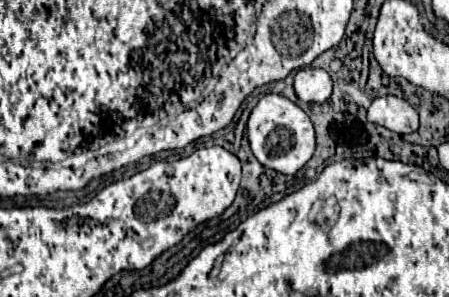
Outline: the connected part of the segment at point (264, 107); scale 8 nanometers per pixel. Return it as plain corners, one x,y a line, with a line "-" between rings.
274,93
264,95
252,109
246,131
254,157
264,167
280,171
284,175
294,175
298,169
302,169
310,161
316,147
312,121
296,103
292,103
284,95
274,95

